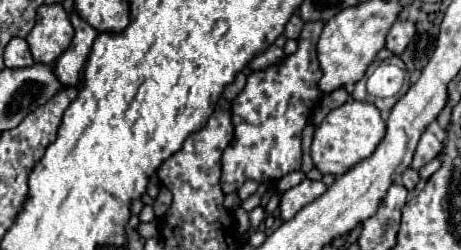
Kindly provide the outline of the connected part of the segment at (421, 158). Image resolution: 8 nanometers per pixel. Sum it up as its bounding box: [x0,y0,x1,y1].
[411,131,441,171]

